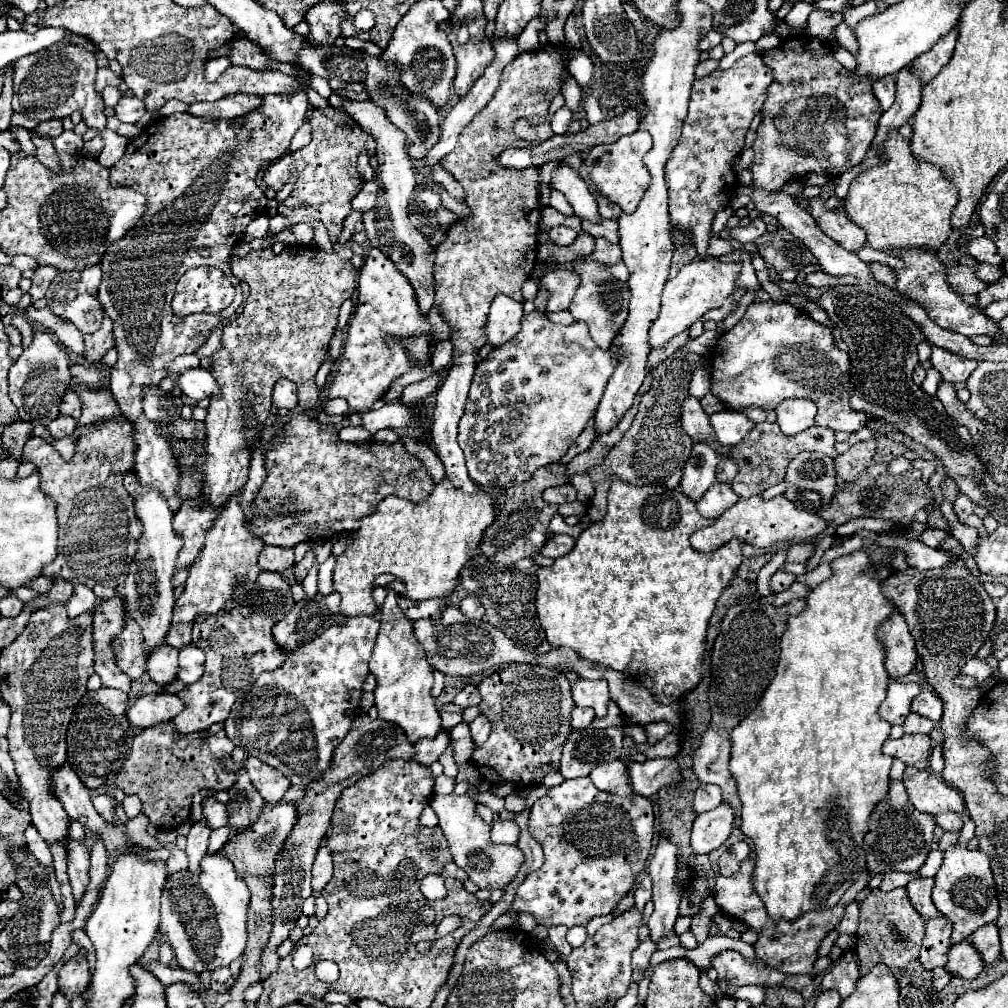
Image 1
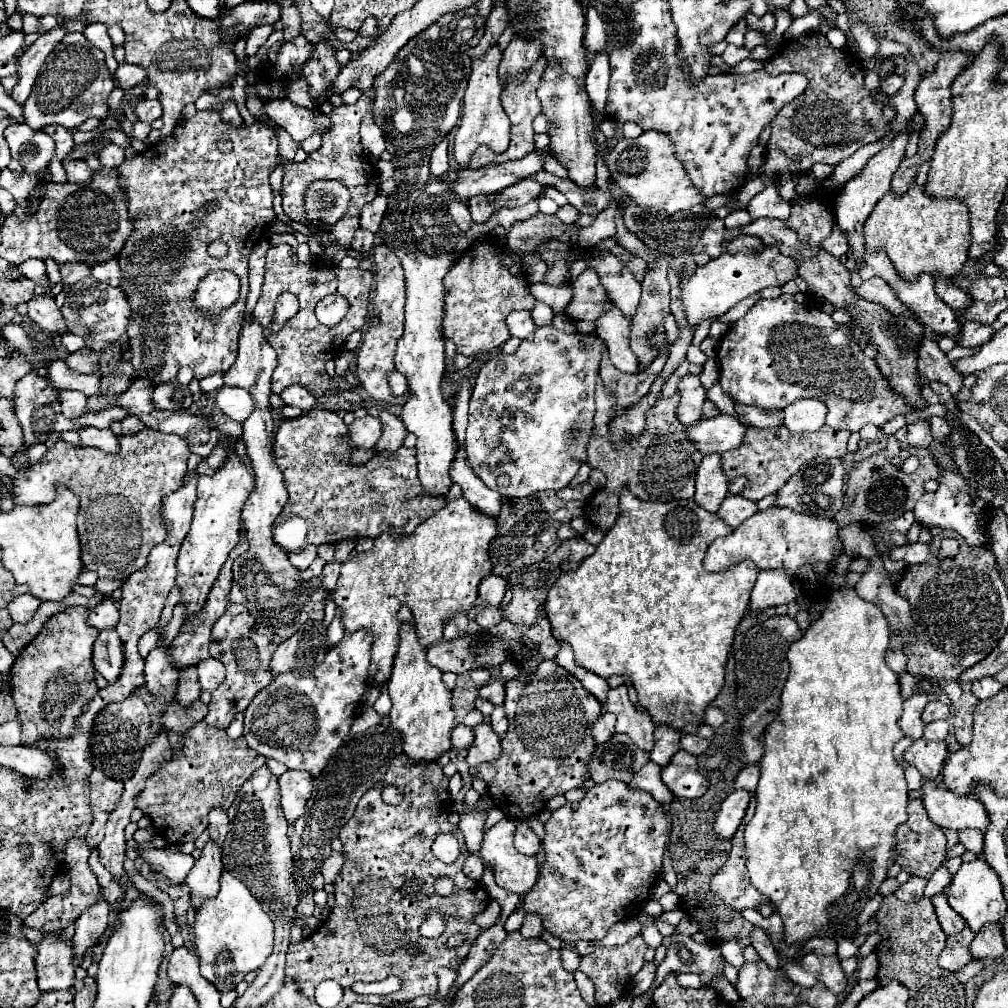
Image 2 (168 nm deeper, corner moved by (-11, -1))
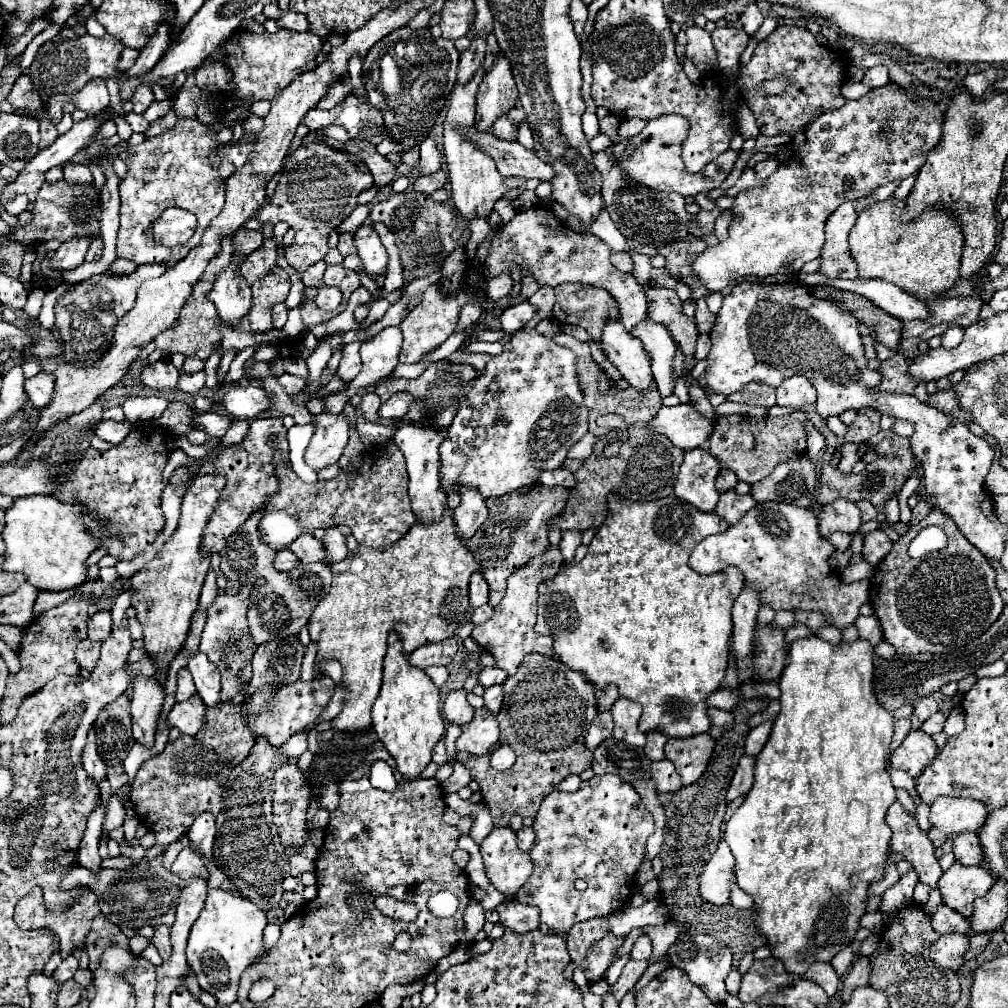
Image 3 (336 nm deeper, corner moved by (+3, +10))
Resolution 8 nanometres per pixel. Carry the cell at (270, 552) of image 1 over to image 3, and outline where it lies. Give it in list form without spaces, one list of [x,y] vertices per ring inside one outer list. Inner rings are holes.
[[[301,534],[291,546],[289,550],[303,562],[303,564],[309,564],[309,562],[327,562],[325,560],[325,550],[323,550],[323,544],[319,540],[315,540],[313,536],[309,534]]]

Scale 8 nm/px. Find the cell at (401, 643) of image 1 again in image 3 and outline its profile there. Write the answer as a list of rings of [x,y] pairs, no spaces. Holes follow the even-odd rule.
[[[397,632],[389,634],[389,650],[383,662],[383,686],[371,710],[373,728],[387,752],[395,758],[403,778],[415,778],[431,762],[431,750],[441,740],[443,716],[439,710],[439,688],[421,670],[409,664]]]

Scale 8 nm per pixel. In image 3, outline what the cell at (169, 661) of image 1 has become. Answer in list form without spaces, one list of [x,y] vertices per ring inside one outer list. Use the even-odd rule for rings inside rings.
[[[181,668],[179,674],[177,674],[177,694],[175,694],[175,700],[183,702],[183,700],[187,700],[193,694],[195,694],[193,678],[191,678],[191,674],[189,674],[187,668]]]

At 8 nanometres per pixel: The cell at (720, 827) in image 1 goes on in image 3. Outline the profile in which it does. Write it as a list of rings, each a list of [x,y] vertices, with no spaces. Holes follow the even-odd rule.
[[[745,756],[739,760],[735,776],[733,776],[733,780],[729,784],[729,790],[727,790],[727,802],[733,802],[735,798],[739,798],[739,796],[743,796],[751,790],[753,762],[755,762],[755,758],[745,758]]]

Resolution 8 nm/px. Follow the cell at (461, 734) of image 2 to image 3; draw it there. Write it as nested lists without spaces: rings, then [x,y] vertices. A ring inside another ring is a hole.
[[[453,690],[443,702],[443,716],[451,724],[467,724],[473,718],[473,706],[465,700],[465,690]]]

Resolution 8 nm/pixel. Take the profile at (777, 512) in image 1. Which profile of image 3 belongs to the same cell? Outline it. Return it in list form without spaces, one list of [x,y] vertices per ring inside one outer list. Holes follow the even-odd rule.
[[[763,502],[763,504],[757,504],[755,508],[751,508],[737,524],[729,526],[723,534],[713,534],[713,536],[707,536],[705,540],[701,540],[701,542],[693,548],[693,552],[691,552],[689,566],[691,566],[695,572],[699,572],[699,574],[713,574],[713,572],[725,570],[727,566],[737,566],[737,568],[745,574],[745,580],[749,580],[749,582],[757,584],[757,588],[761,588],[761,602],[763,602],[763,604],[771,604],[773,610],[821,610],[821,612],[829,614],[833,626],[845,628],[845,626],[849,626],[849,624],[855,622],[855,618],[859,616],[859,608],[869,600],[869,580],[859,580],[859,582],[853,582],[853,584],[843,584],[843,582],[839,582],[839,578],[837,578],[835,574],[829,574],[831,568],[829,568],[827,560],[829,560],[829,556],[831,556],[833,550],[835,550],[835,546],[819,534],[819,518],[817,518],[817,514],[815,514],[813,510],[809,510],[809,508],[799,508],[799,506],[785,504],[785,502]]]

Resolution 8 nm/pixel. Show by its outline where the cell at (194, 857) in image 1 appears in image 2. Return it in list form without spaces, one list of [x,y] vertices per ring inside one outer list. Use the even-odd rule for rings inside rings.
[[[209,841],[203,847],[201,859],[195,861],[195,867],[187,875],[187,885],[191,887],[191,911],[195,911],[205,899],[211,899],[219,893],[221,871],[221,849]]]

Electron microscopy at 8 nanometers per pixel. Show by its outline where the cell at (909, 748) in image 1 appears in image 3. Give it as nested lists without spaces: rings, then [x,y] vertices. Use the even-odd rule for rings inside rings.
[[[911,730],[901,746],[891,754],[891,764],[917,778],[935,758],[937,744],[921,730]]]

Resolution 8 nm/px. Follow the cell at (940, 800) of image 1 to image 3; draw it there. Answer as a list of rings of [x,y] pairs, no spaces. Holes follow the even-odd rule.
[[[939,796],[929,806],[929,822],[947,836],[955,836],[959,832],[977,832],[987,814],[987,806],[973,798]]]

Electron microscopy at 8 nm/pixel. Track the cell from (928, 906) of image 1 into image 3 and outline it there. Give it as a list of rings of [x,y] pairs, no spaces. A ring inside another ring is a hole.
[[[939,904],[937,910],[931,914],[931,924],[937,934],[947,934],[947,932],[961,932],[961,934],[971,934],[969,922],[955,910],[951,910],[945,904]]]

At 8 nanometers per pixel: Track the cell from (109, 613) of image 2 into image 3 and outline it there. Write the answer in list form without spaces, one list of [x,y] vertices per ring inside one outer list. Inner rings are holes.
[[[99,610],[87,620],[89,628],[89,638],[103,642],[109,636],[109,626],[111,626],[111,612],[109,610]]]

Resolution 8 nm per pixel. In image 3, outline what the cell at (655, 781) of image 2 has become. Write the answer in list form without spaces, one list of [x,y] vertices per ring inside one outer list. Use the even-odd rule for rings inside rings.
[[[659,760],[659,762],[651,762],[651,778],[657,784],[657,792],[673,792],[677,788],[681,788],[681,778],[675,772],[675,766],[669,760]]]

